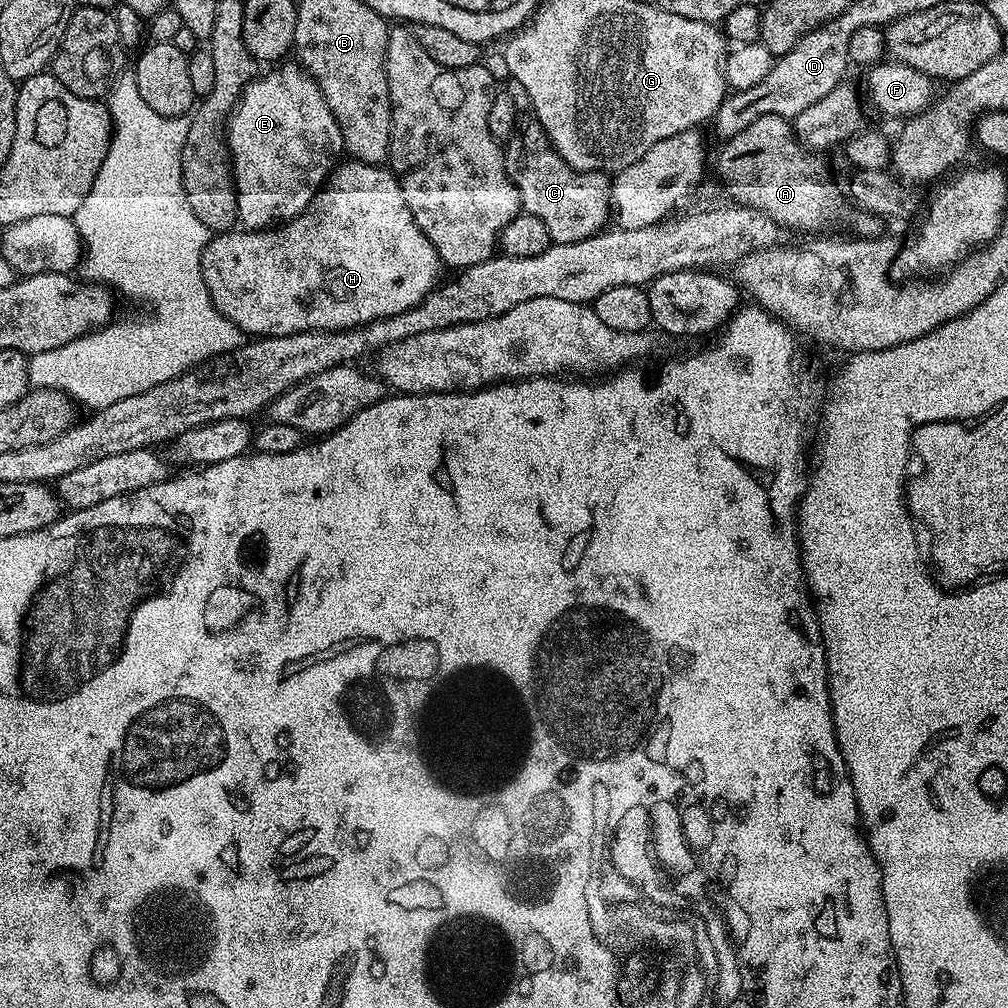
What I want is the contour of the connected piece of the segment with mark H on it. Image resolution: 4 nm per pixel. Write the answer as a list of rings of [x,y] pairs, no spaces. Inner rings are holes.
[[[349,159],[348,164],[341,163],[328,177],[323,188],[317,192],[312,204],[301,216],[279,226],[263,230],[229,230],[213,235],[204,248],[204,281],[208,287],[214,306],[230,322],[240,327],[240,331],[252,338],[265,336],[289,336],[299,332],[341,332],[344,328],[361,328],[371,320],[385,320],[394,314],[402,314],[406,310],[416,308],[437,287],[441,279],[442,263],[438,250],[422,234],[410,206],[406,206],[404,195],[400,189],[400,181],[395,172],[378,164],[363,164],[361,160]]]

